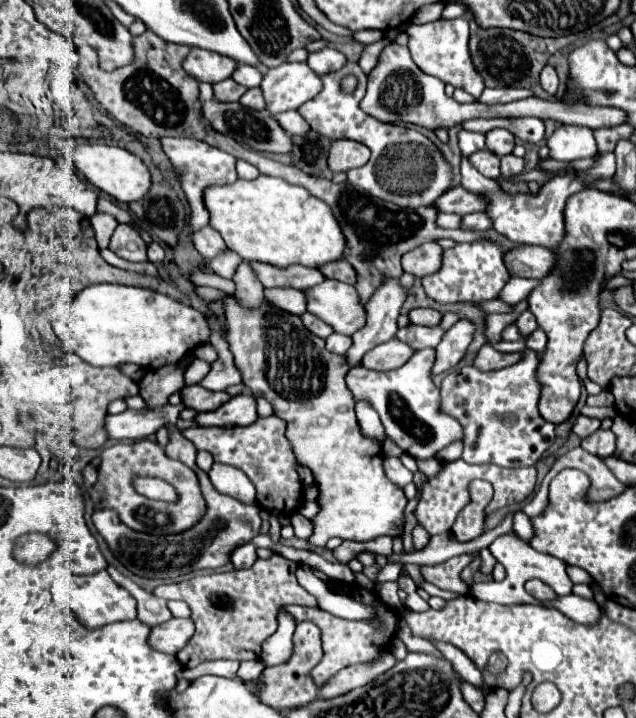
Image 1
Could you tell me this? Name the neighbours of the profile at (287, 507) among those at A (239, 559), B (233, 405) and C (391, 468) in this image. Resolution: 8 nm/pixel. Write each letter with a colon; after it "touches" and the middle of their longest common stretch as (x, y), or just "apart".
A: apart
B: touches (228, 426)
C: apart

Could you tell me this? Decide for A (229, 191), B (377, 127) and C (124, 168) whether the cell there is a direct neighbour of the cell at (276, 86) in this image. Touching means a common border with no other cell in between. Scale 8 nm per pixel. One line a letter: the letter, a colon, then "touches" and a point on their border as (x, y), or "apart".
A: apart
B: touches (313, 96)
C: apart

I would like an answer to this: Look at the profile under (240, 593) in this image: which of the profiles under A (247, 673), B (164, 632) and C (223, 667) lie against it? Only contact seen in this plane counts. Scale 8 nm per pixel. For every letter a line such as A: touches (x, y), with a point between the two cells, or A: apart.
A: touches (249, 659)
B: touches (191, 636)
C: touches (211, 660)

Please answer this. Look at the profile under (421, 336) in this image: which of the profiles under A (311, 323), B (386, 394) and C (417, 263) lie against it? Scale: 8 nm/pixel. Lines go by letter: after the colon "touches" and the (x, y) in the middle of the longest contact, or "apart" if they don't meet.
A: apart
B: touches (425, 347)
C: apart

